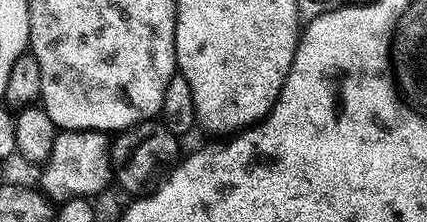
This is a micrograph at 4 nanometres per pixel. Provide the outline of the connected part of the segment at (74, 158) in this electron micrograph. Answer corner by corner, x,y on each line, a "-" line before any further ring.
68,129
55,134
53,151
42,162
43,185
41,189
48,198
62,203
68,197
94,198
113,181
111,167
111,141
108,134
92,129

